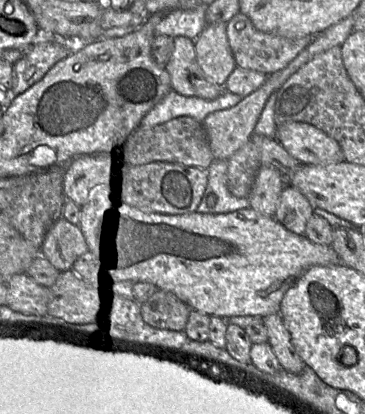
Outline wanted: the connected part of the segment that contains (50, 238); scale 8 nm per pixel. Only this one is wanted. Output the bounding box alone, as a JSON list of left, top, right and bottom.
[39,217,87,272]

